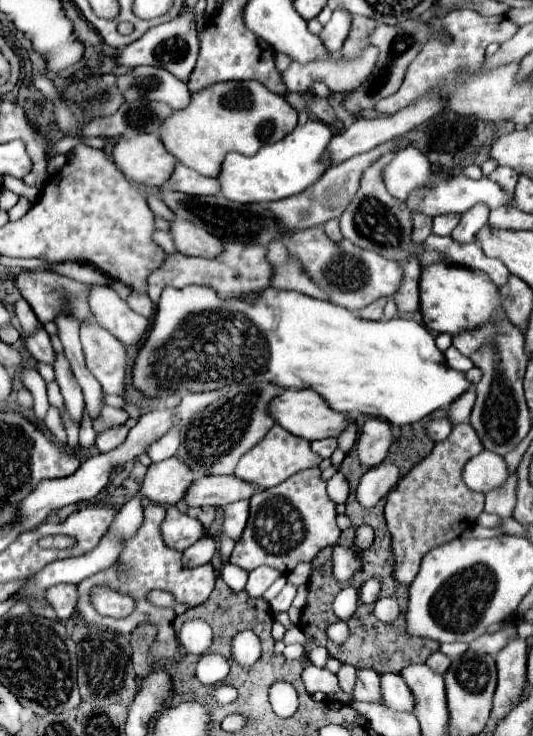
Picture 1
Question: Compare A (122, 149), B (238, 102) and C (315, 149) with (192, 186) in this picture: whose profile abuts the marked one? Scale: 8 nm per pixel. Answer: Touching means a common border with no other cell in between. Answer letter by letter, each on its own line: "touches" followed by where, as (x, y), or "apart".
A: touches (170, 174)
B: touches (195, 170)
C: touches (218, 185)

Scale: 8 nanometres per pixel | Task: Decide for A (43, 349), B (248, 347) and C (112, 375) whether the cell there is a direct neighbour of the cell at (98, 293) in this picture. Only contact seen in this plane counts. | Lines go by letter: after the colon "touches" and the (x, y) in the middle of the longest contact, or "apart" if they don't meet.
A: apart
B: touches (146, 333)
C: touches (108, 330)

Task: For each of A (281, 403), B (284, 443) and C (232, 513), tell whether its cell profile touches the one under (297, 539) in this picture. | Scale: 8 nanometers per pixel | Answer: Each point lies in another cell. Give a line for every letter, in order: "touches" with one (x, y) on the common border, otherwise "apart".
A: apart
B: touches (290, 476)
C: touches (246, 522)

